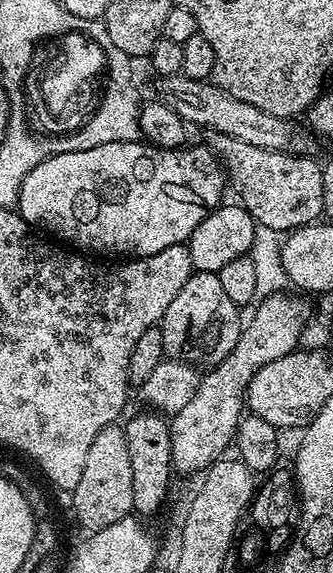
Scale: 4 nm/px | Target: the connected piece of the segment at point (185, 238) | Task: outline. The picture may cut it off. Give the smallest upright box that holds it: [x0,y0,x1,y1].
[16,139,224,259]

